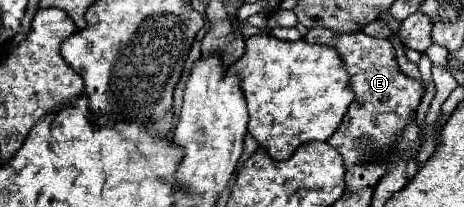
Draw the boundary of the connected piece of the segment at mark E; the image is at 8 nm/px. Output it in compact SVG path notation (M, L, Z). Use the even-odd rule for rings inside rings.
M314 27L308 31L304 41L310 45L318 43L334 47L344 65L356 65L356 73L350 73L350 89L356 97L350 103L342 123L326 143L330 143L344 157L346 169L352 169L354 165L388 161L396 153L406 125L416 115L416 109L424 97L424 85L400 71L394 57L394 47L388 39L376 39L362 31L354 35L338 35L330 29Z

